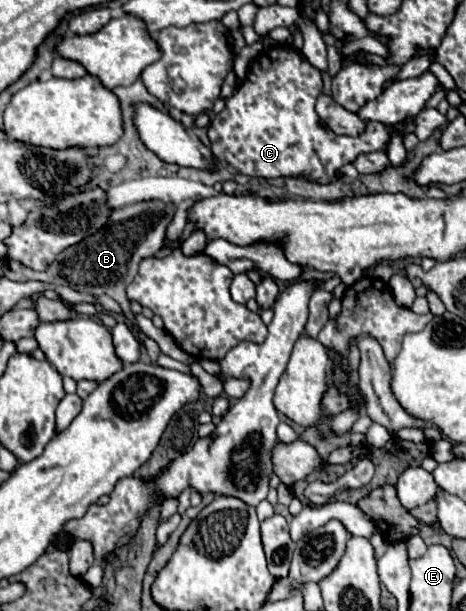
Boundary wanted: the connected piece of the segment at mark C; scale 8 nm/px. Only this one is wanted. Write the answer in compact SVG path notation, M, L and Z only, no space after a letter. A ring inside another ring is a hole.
M290 44L264 48L252 60L238 92L226 100L224 110L208 126L214 156L254 178L310 174L314 180L328 184L336 180L342 164L352 162L362 152L374 152L388 144L390 130L380 122L366 122L366 132L358 138L324 130L314 110L320 92L322 72L300 50Z

